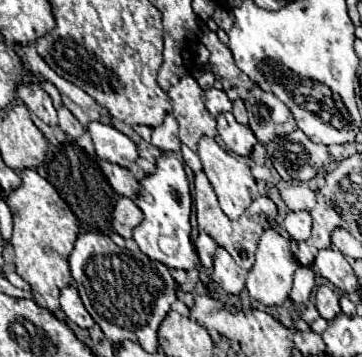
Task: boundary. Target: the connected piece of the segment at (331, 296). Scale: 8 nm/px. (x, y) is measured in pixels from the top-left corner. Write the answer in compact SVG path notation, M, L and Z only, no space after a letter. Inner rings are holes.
M318 286L316 290L316 308L324 320L332 320L334 316L340 314L340 304L338 296L332 288L328 286Z

